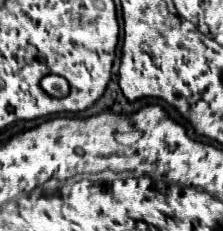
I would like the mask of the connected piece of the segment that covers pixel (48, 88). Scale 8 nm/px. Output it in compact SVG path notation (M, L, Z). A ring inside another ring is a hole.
M48 75L42 79L42 89L52 97L66 97L68 95L68 83L58 75Z

